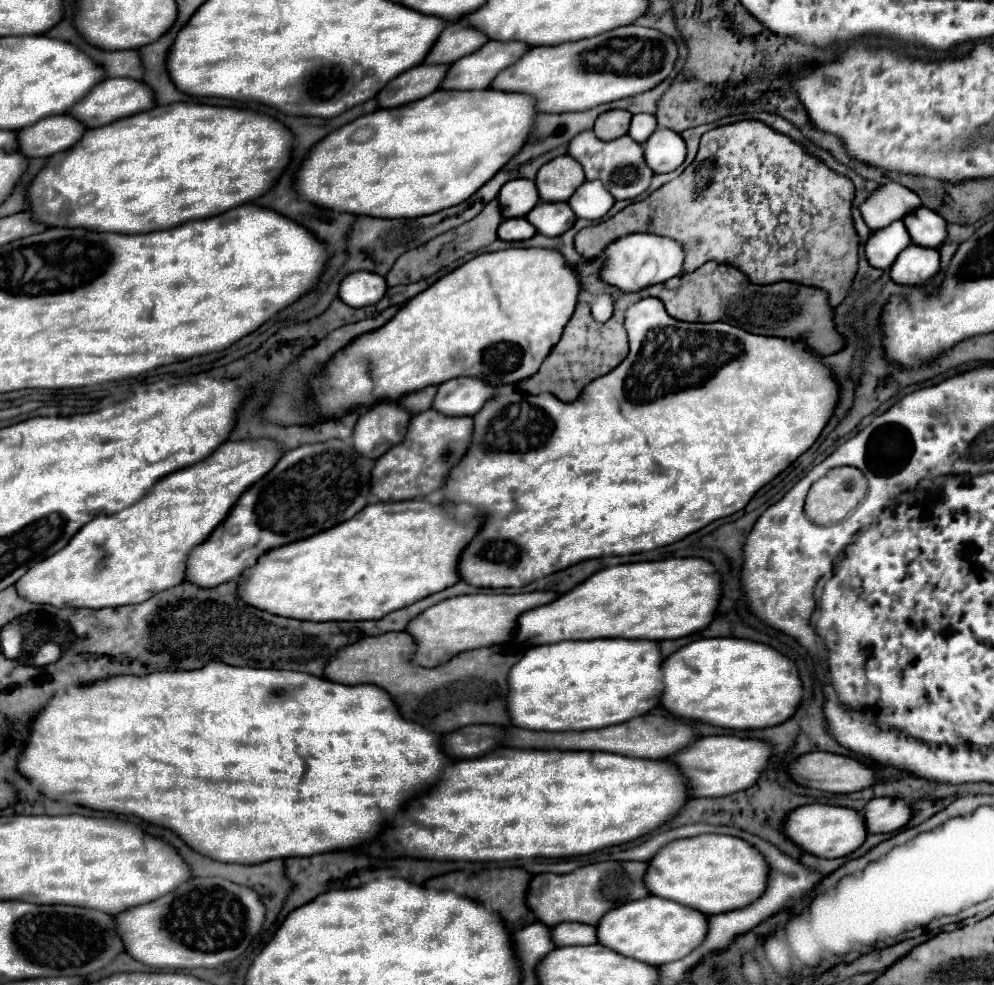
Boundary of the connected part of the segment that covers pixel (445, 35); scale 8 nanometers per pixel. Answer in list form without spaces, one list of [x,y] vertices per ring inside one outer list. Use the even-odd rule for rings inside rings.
[[[448,24],[428,52],[424,64],[452,64],[458,58],[472,54],[486,42],[488,38],[474,28],[464,24]]]

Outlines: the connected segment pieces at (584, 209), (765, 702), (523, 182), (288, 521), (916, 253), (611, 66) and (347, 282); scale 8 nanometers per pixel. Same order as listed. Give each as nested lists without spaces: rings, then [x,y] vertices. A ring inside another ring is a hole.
[[[594,180],[594,182],[584,182],[574,192],[574,196],[570,196],[568,204],[578,218],[600,220],[612,208],[614,198],[610,196],[610,192],[606,192],[602,182]]]
[[[700,638],[678,648],[674,654],[664,658],[662,680],[664,688],[660,706],[666,712],[678,718],[688,718],[728,730],[762,730],[782,724],[794,714],[794,708],[802,696],[802,684],[792,660],[766,644],[740,638]]]
[[[526,178],[506,182],[498,194],[500,212],[504,218],[526,216],[530,212],[530,208],[534,208],[534,204],[538,204],[538,200],[540,198],[538,198],[536,184]]]
[[[340,438],[304,444],[286,452],[258,484],[240,496],[228,518],[210,534],[206,544],[192,550],[188,558],[188,582],[214,588],[242,578],[266,552],[354,518],[370,502],[372,468],[374,460],[356,452],[352,442]]]
[[[908,246],[894,266],[890,276],[900,286],[926,286],[940,272],[940,254],[932,248]]]
[[[622,26],[578,42],[530,48],[522,60],[516,60],[510,68],[506,68],[506,72],[500,72],[492,80],[490,88],[530,94],[534,108],[540,114],[580,112],[654,88],[670,74],[676,56],[678,52],[674,42],[662,32],[642,26]],[[600,62],[604,62],[602,72]]]
[[[350,272],[340,282],[338,298],[352,308],[362,308],[376,304],[386,288],[386,280],[374,272]]]

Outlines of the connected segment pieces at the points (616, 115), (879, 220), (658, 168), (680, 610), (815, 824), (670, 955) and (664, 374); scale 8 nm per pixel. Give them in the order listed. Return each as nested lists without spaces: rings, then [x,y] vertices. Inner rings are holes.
[[[610,110],[610,112],[604,112],[602,116],[598,116],[598,120],[594,124],[594,132],[600,140],[614,140],[614,138],[628,134],[630,120],[632,120],[630,112]]]
[[[890,182],[886,186],[880,186],[872,196],[868,196],[860,210],[872,230],[882,230],[894,220],[904,220],[910,212],[918,210],[920,206],[922,200],[918,200],[916,192],[896,182]]]
[[[656,130],[644,142],[644,160],[652,168],[652,172],[672,172],[686,158],[686,144],[680,134],[672,130]]]
[[[666,558],[606,566],[558,596],[550,604],[526,610],[518,618],[514,640],[524,648],[564,640],[636,638],[676,640],[700,632],[716,614],[720,600],[720,576],[704,558]]]
[[[808,804],[794,808],[792,812],[786,814],[782,824],[782,834],[808,854],[814,854],[818,858],[842,858],[854,852],[864,842],[866,828],[862,824],[862,814],[858,814],[856,810],[840,806]]]
[[[646,896],[646,900],[634,900],[630,904],[622,904],[622,908],[616,908],[614,912],[606,912],[596,928],[598,944],[638,962],[662,966],[684,958],[704,940],[708,930],[708,918],[702,912],[686,908],[678,902],[658,896]]]
[[[644,298],[626,312],[626,332],[630,338],[630,352],[626,360],[606,376],[588,384],[576,402],[564,404],[552,394],[534,396],[526,392],[502,392],[474,416],[472,446],[446,480],[448,502],[472,504],[488,518],[478,536],[472,538],[470,546],[466,546],[460,556],[460,576],[464,582],[478,588],[520,588],[582,560],[640,554],[674,544],[710,522],[742,510],[764,484],[786,470],[816,442],[838,404],[839,385],[832,377],[832,370],[820,356],[806,352],[806,348],[802,348],[802,344],[794,344],[794,340],[756,336],[726,322],[680,322],[666,314],[664,304],[658,298]]]

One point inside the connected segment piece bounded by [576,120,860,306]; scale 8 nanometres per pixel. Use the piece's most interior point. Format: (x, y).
(752, 198)

